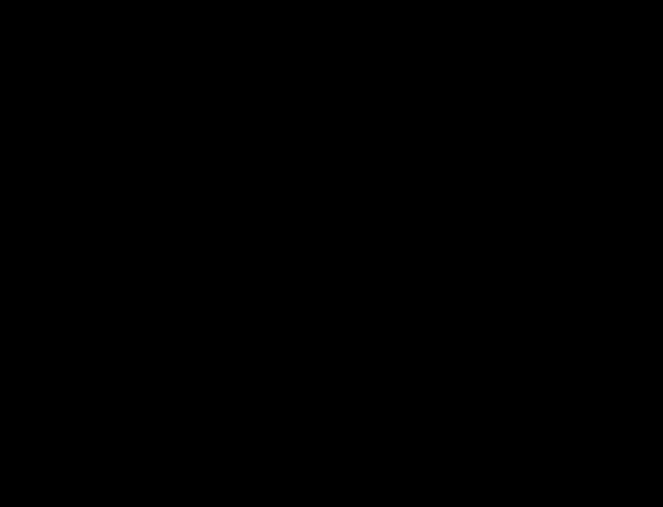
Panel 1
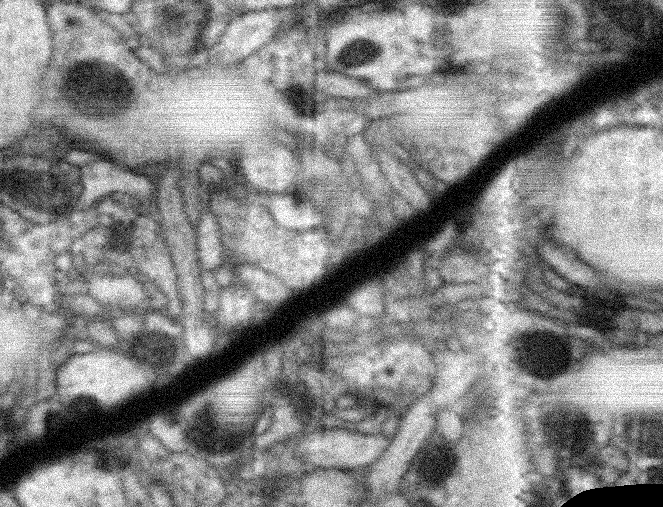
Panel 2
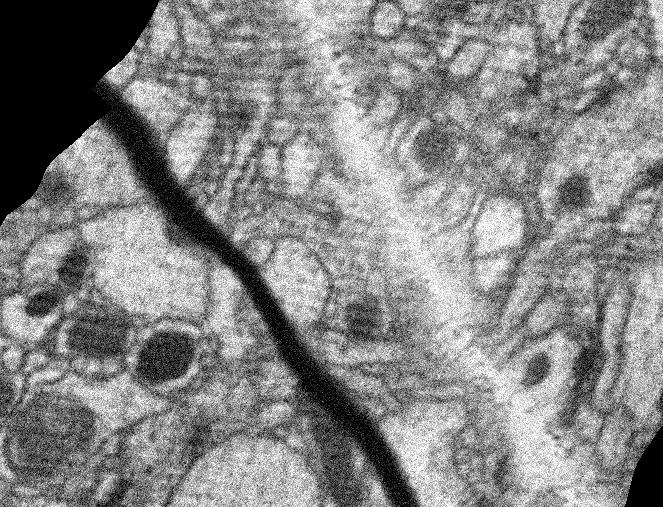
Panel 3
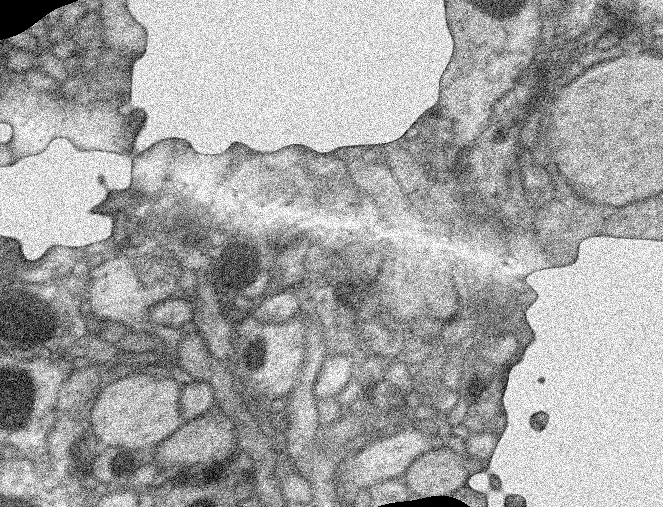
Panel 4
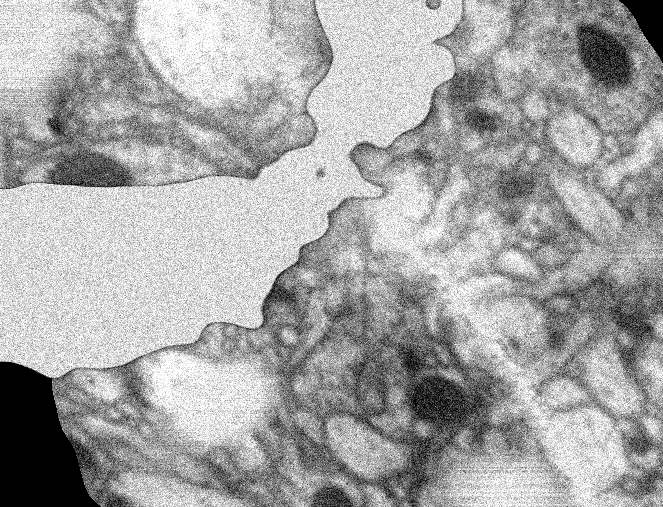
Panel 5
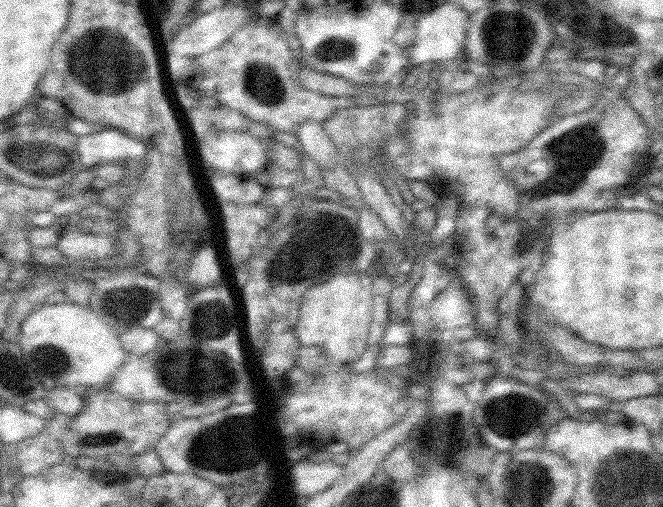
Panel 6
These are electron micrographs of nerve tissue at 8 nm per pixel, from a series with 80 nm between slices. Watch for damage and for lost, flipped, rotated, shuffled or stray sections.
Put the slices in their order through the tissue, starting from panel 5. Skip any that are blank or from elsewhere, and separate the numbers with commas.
5, 4, 3, 2, 6

